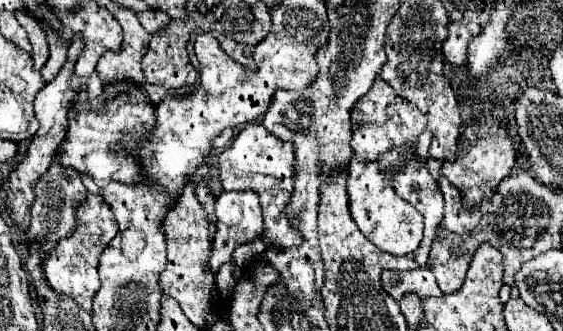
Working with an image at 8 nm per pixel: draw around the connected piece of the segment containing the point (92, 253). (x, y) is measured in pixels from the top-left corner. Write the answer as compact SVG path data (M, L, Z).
M88 193L86 205L78 209L78 229L74 237L68 237L68 241L62 241L62 245L54 251L54 255L46 259L44 275L50 287L56 293L68 295L84 311L92 313L92 299L100 289L100 281L98 281L100 253L108 247L108 243L116 237L116 233L118 233L118 223L114 221L114 213L110 213L110 207L106 205L106 201L102 201L100 195Z

